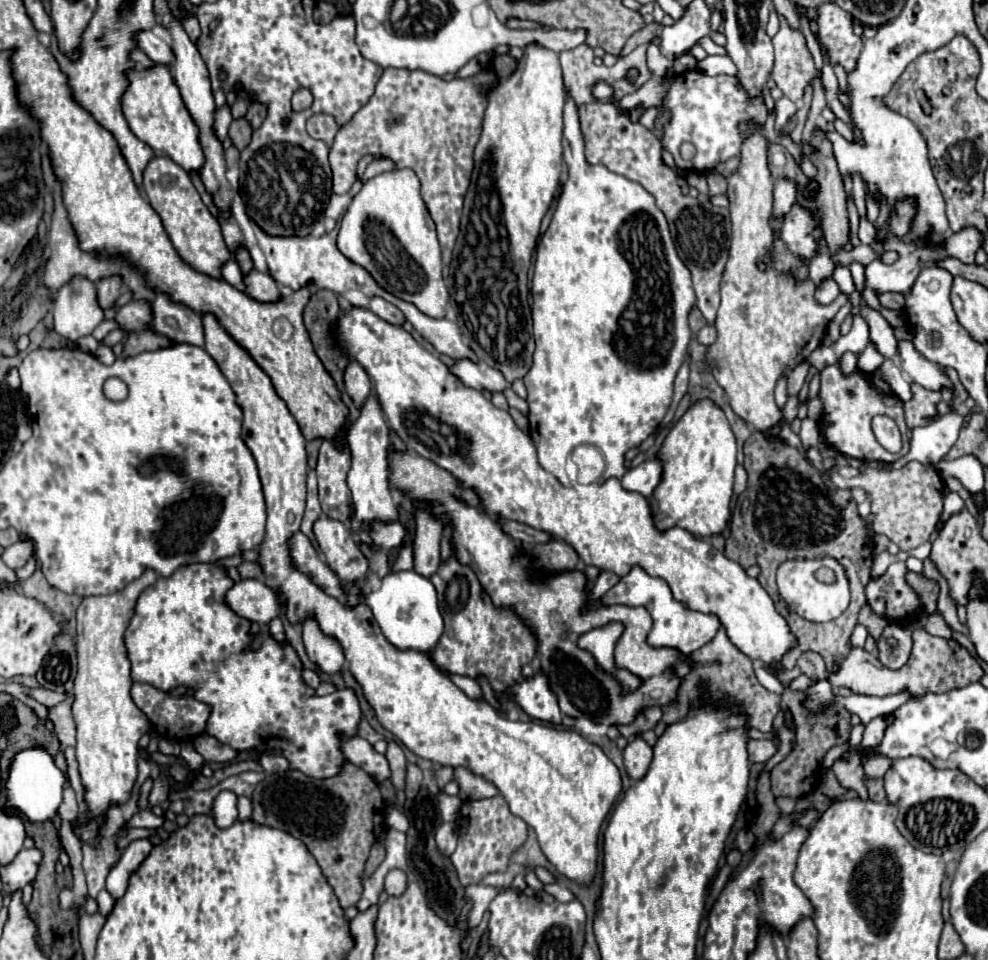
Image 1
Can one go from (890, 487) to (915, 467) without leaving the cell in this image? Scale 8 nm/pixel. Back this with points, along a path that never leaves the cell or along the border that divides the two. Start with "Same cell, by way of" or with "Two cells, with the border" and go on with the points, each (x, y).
Same cell, by way of (904, 478)

